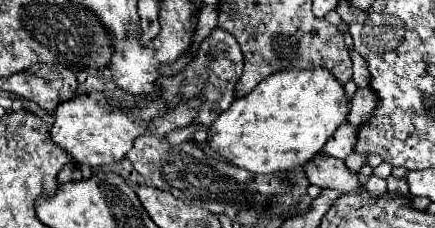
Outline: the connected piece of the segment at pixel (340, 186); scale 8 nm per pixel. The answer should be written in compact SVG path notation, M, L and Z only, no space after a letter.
M318 153L314 159L310 159L306 165L302 165L304 175L312 185L336 189L338 193L350 193L360 187L358 179L348 171L342 159Z

